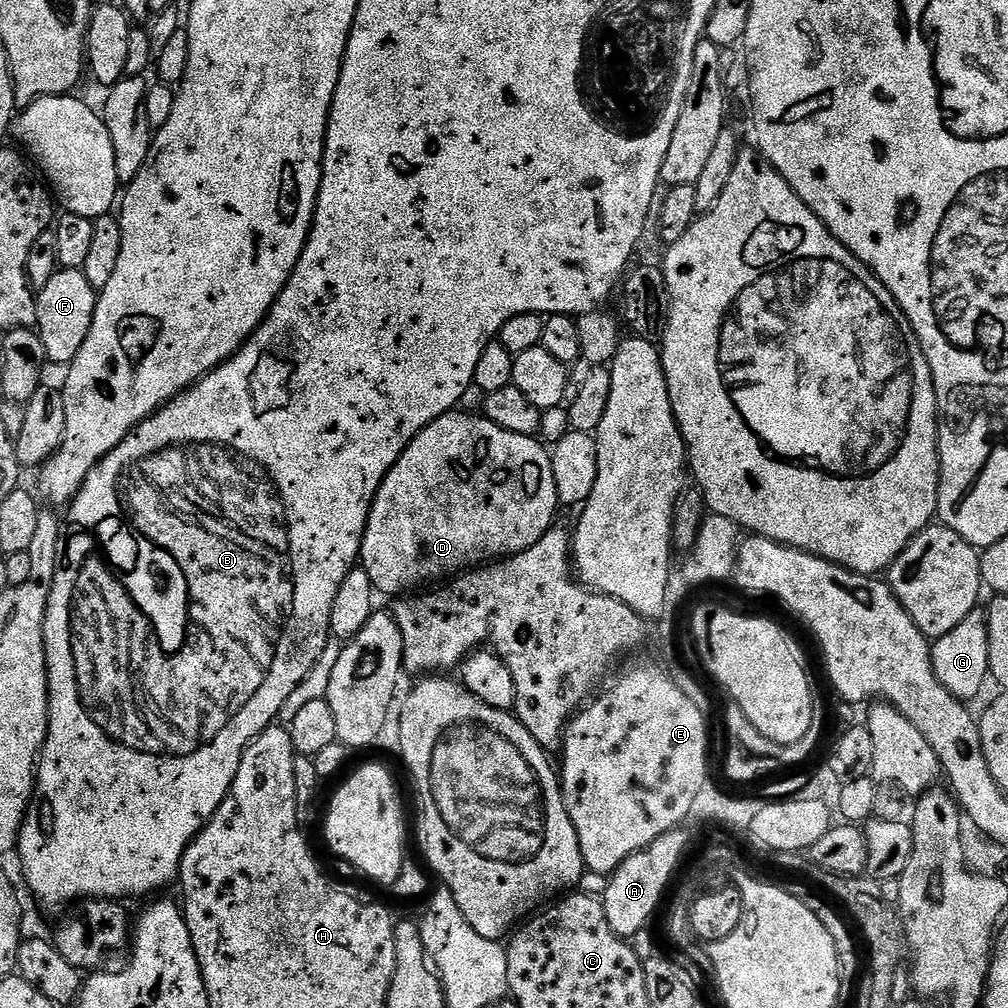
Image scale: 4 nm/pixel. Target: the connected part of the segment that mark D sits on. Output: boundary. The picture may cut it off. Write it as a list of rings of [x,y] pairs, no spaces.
[[[453,410],[447,412],[445,416],[439,416],[437,420],[430,422],[430,426],[426,426],[414,437],[410,446],[406,446],[406,450],[398,458],[398,462],[394,462],[394,466],[386,474],[386,478],[374,498],[372,509],[368,515],[368,525],[364,531],[364,541],[360,547],[359,563],[366,570],[366,574],[370,574],[370,582],[379,595],[381,592],[384,596],[396,598],[409,590],[419,589],[416,587],[426,583],[427,580],[441,579],[440,581],[443,581],[445,578],[455,577],[473,566],[480,566],[485,562],[495,561],[497,558],[515,556],[516,553],[524,552],[530,546],[534,546],[534,542],[541,540],[548,533],[548,529],[553,527],[555,520],[552,519],[556,516],[558,501],[549,449],[536,436],[514,434],[510,430],[502,430],[502,426],[498,426],[494,422],[485,420],[483,415],[471,416],[468,412],[460,411]]]

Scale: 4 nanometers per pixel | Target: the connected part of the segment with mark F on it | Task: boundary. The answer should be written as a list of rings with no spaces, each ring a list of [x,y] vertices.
[[[60,268],[54,278],[50,278],[50,282],[46,282],[46,286],[39,289],[36,297],[36,328],[42,338],[46,360],[48,356],[52,364],[71,364],[78,350],[82,350],[82,342],[86,342],[90,334],[97,299],[97,289],[90,286],[79,268]]]

